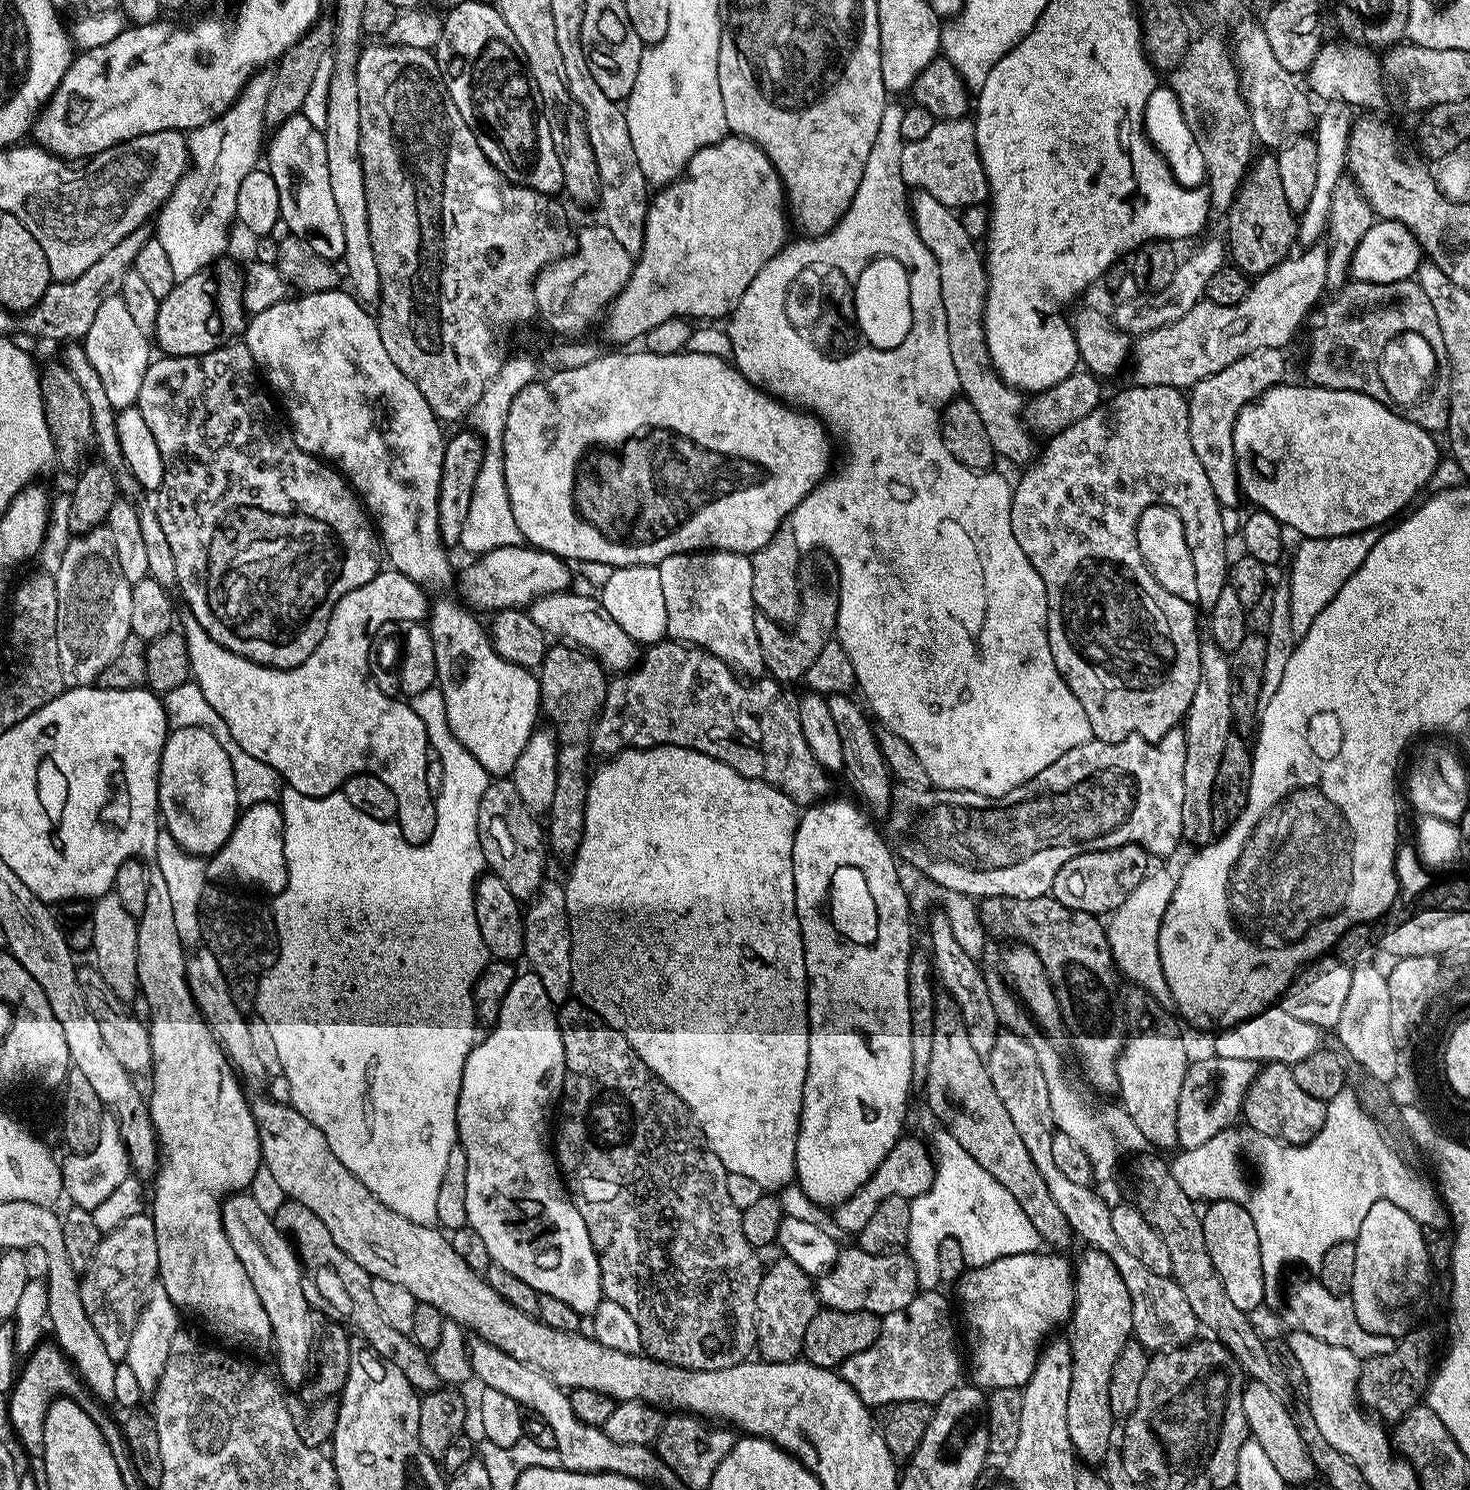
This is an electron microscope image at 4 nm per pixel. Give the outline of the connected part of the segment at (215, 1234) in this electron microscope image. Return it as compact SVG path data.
M158 874L151 877L144 912L137 917L137 923L139 927L139 936L137 938L138 992L142 998L144 995L144 1000L148 1003L148 1012L152 1015L152 1020L149 1019L147 1021L150 1050L152 1051L152 1071L150 1073L152 1093L149 1091L146 1099L148 1101L148 1113L152 1119L152 1129L156 1132L156 1143L159 1151L162 1153L162 1163L154 1173L156 1185L152 1188L152 1209L150 1209L150 1215L154 1222L154 1234L158 1238L158 1270L156 1271L158 1284L159 1287L166 1290L170 1302L174 1302L174 1306L178 1310L183 1310L185 1313L187 1313L186 1311L193 1312L210 1331L220 1332L222 1339L229 1340L232 1344L241 1344L244 1348L271 1349L273 1343L272 1331L270 1330L270 1318L266 1315L266 1310L262 1306L262 1298L258 1298L258 1290L254 1290L254 1285L250 1282L250 1278L246 1274L246 1266L242 1266L242 1262L238 1262L238 1254L234 1254L234 1246L230 1246L230 1238L226 1234L224 1223L222 1222L222 1214L220 1213L222 1201L233 1194L240 1194L248 1190L255 1172L262 1165L260 1135L258 1134L256 1119L252 1113L252 1106L249 1097L244 1097L244 1092L240 1089L240 1086L242 1086L241 1081L229 1063L228 1057L224 1055L224 1051L220 1047L220 1042L213 1036L212 1029L209 1028L204 1017L200 1015L200 1009L192 997L191 988L187 980L186 945L178 936L171 897L167 887L162 884L162 879Z

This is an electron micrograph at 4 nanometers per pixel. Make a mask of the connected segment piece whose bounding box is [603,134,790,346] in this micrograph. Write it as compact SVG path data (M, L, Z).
M729 134L717 144L709 146L709 148L698 149L690 158L686 174L681 175L680 179L673 180L671 184L657 192L660 193L657 196L655 193L651 197L650 207L646 214L644 248L640 255L635 257L632 273L626 282L626 286L622 286L622 290L612 299L612 303L608 305L606 315L603 317L603 320L605 319L605 338L603 337L603 339L609 345L612 343L612 346L632 346L635 345L632 344L635 340L636 343L643 341L645 334L650 330L654 330L654 326L658 326L659 323L666 322L666 318L682 316L691 318L693 321L698 320L696 322L716 322L719 321L719 316L721 318L727 317L738 306L742 294L746 294L746 286L750 286L750 282L754 282L754 274L758 274L758 270L762 270L762 266L766 266L766 262L770 262L770 258L774 258L774 254L781 252L789 239L790 216L786 211L784 184L780 181L780 175L774 170L770 158L766 158L764 151L756 143L752 140L747 140L744 136Z

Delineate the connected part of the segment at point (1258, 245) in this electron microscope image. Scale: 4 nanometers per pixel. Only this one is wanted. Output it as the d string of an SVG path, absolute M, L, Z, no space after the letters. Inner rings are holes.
M1257 155L1253 159L1250 171L1244 177L1244 183L1236 192L1236 198L1226 213L1226 245L1231 263L1243 270L1249 278L1261 276L1263 272L1283 264L1293 251L1292 246L1297 243L1298 216L1292 211L1290 202L1286 202L1282 178L1278 175L1278 162L1275 155L1264 155L1268 156Z

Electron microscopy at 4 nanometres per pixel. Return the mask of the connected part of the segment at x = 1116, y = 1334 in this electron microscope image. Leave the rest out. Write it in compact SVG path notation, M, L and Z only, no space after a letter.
M1088 1246L1083 1250L1080 1261L1074 1264L1076 1305L1072 1308L1070 1321L1072 1373L1070 1398L1066 1402L1066 1426L1070 1426L1073 1452L1085 1465L1096 1466L1112 1442L1114 1417L1110 1410L1110 1370L1114 1370L1122 1346L1133 1339L1132 1303L1114 1262L1097 1248Z

